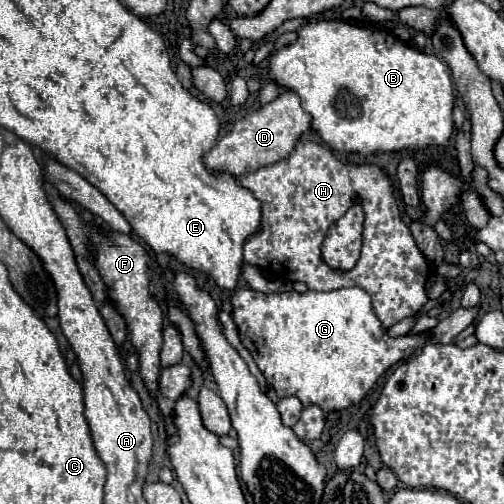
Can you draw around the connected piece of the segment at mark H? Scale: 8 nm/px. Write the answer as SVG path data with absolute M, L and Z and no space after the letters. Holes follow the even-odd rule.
M300 140L290 156L286 156L284 160L280 160L272 166L266 166L252 174L242 176L238 180L238 184L242 188L250 190L254 194L254 198L262 204L260 228L244 244L244 262L248 262L260 270L262 270L262 264L266 264L266 268L270 268L276 276L282 274L282 278L286 278L286 280L304 282L310 290L338 290L338 288L348 288L348 286L360 286L362 290L366 290L372 296L374 312L380 318L382 326L386 326L386 328L394 326L402 318L414 316L428 302L426 292L424 292L424 284L426 284L426 278L430 272L428 262L422 256L422 252L418 250L416 242L412 240L408 226L402 222L400 208L398 208L394 192L392 192L392 184L378 166L372 166L372 164L348 166L348 164L342 164L340 160L336 160L328 146L312 142L312 140ZM356 196L360 198L360 202L364 206L364 214L366 214L366 218L364 218L364 250L362 250L358 264L354 266L354 270L332 272L320 256L320 246L322 246L324 234L330 228L330 224L336 222L338 218L342 218L342 214L350 208L350 204Z

